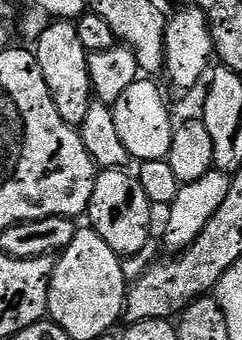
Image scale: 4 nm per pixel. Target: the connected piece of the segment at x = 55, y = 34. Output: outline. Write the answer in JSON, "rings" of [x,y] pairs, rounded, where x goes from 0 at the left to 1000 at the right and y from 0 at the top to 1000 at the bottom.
{"rings":[[[252,56],[198,68],[186,91],[161,103],[136,150],[169,194],[186,253],[202,253],[219,312],[236,312],[236,335],[252,335],[252,347],[269,347],[269,359],[285,368],[339,371],[351,359],[351,335],[368,335],[376,321],[384,274],[360,179],[368,147],[335,124],[306,68]]]}

